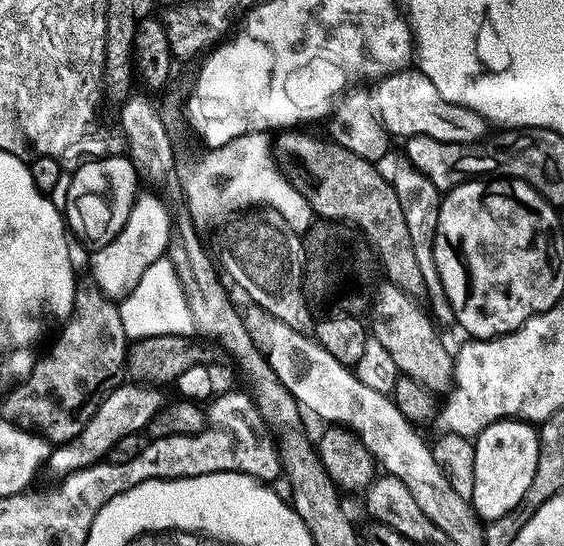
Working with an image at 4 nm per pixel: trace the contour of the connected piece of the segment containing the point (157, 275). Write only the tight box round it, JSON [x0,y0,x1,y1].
[118,256,197,340]

